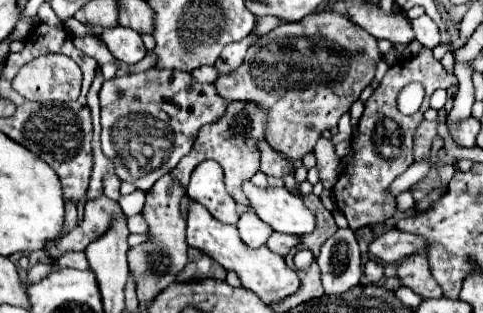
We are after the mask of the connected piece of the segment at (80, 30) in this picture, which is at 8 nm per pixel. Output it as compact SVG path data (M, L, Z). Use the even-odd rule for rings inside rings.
M73 17L65 21L65 29L71 33L71 37L89 37L89 31L87 31L87 27L85 27L83 23L77 23L77 21L73 21Z

